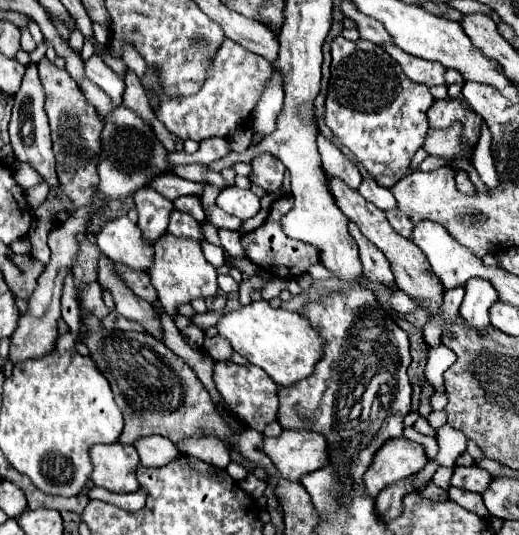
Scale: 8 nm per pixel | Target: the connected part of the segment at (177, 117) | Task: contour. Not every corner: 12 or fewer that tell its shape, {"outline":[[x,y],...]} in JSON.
{"outline":[[224,38],[198,94],[166,96],[158,68],[142,86],[182,140],[246,126],[272,64]]}

